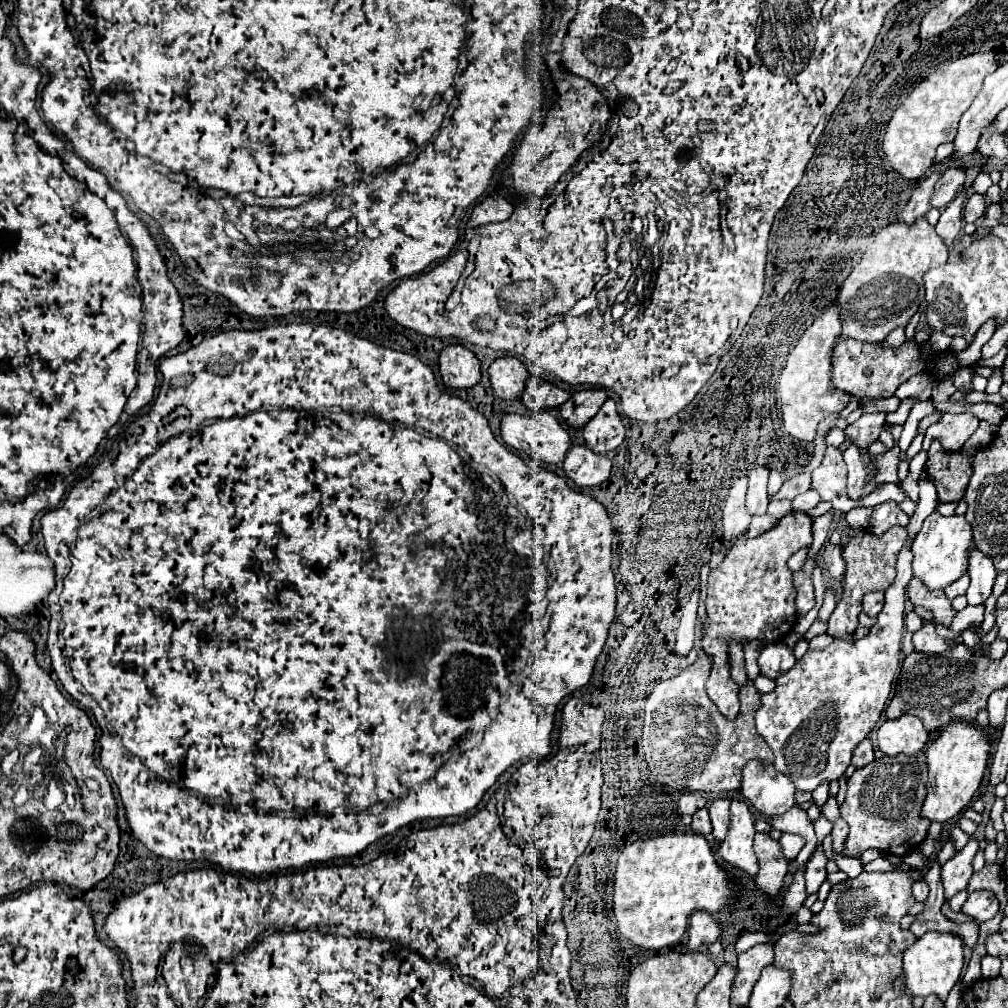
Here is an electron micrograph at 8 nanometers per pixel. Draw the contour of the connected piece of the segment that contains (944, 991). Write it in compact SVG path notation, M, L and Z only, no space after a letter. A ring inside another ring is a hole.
M926 933L912 947L904 951L904 965L902 975L894 979L894 991L906 993L910 997L938 995L938 999L946 1001L950 989L960 979L964 967L964 953L962 953L962 939L954 933Z

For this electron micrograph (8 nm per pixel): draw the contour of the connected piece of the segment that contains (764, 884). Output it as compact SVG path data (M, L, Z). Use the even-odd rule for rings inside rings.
M756 833L754 851L760 865L756 883L770 899L774 899L784 885L784 877L788 873L788 859L782 855L780 841L772 839L768 833Z

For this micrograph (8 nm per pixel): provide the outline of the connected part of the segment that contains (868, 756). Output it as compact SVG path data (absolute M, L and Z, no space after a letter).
M868 735L866 739L862 739L862 743L858 743L858 747L854 749L854 755L852 755L852 763L856 767L864 767L868 765L872 759L874 759L874 745L872 745L872 737Z

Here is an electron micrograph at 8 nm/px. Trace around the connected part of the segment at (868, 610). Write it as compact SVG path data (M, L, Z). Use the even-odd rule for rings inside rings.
M868 593L862 599L862 609L866 615L876 617L884 607L884 593Z

